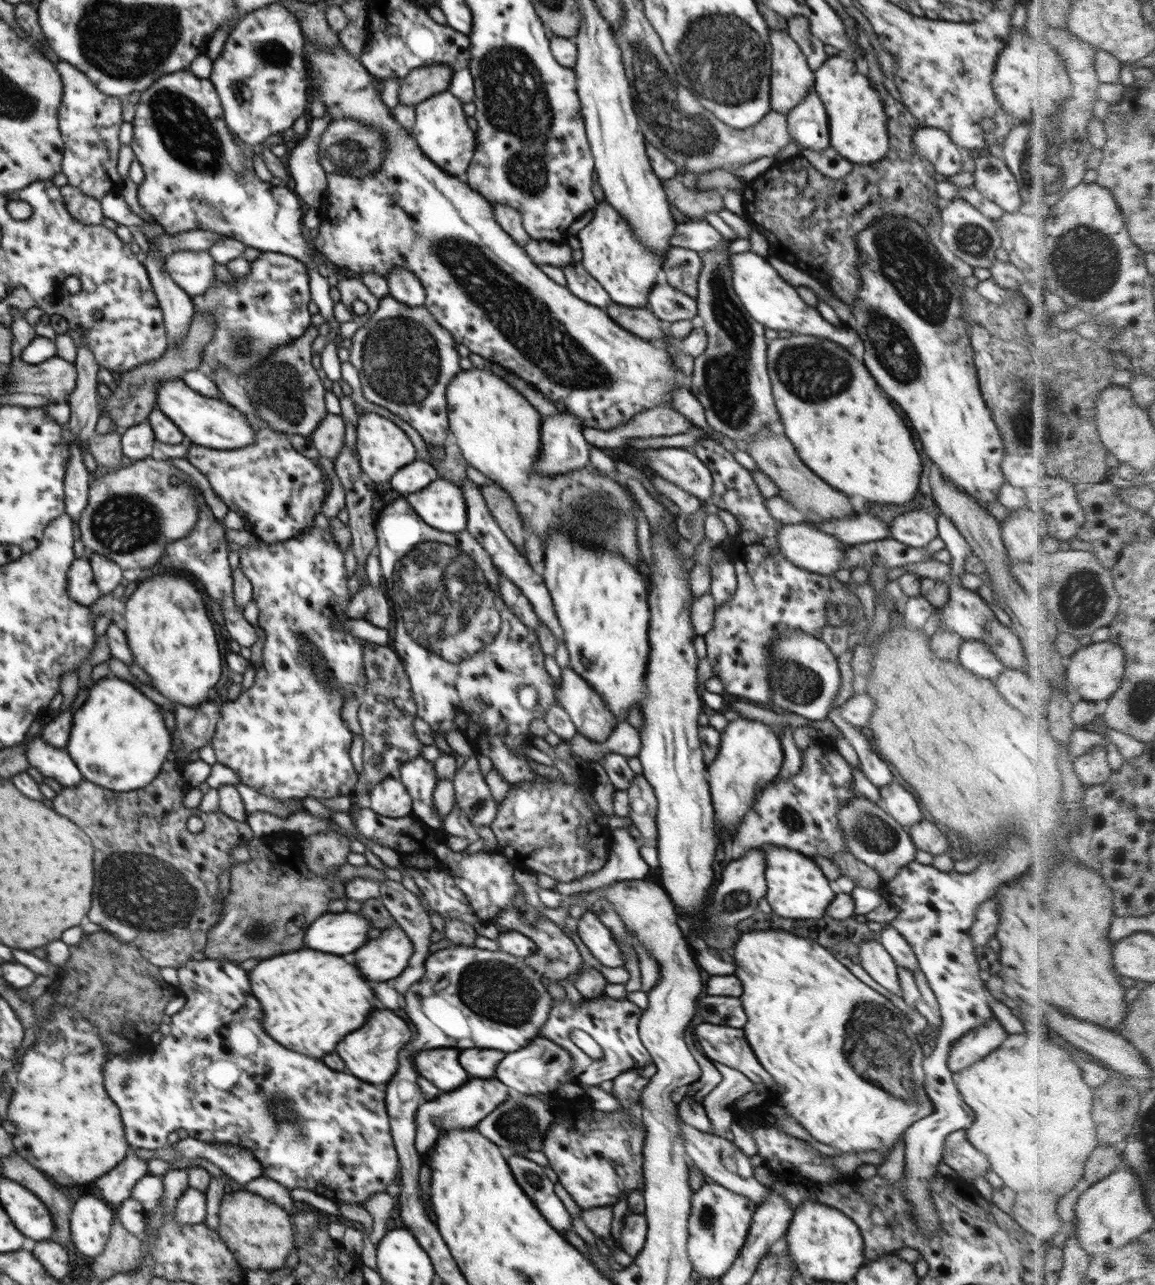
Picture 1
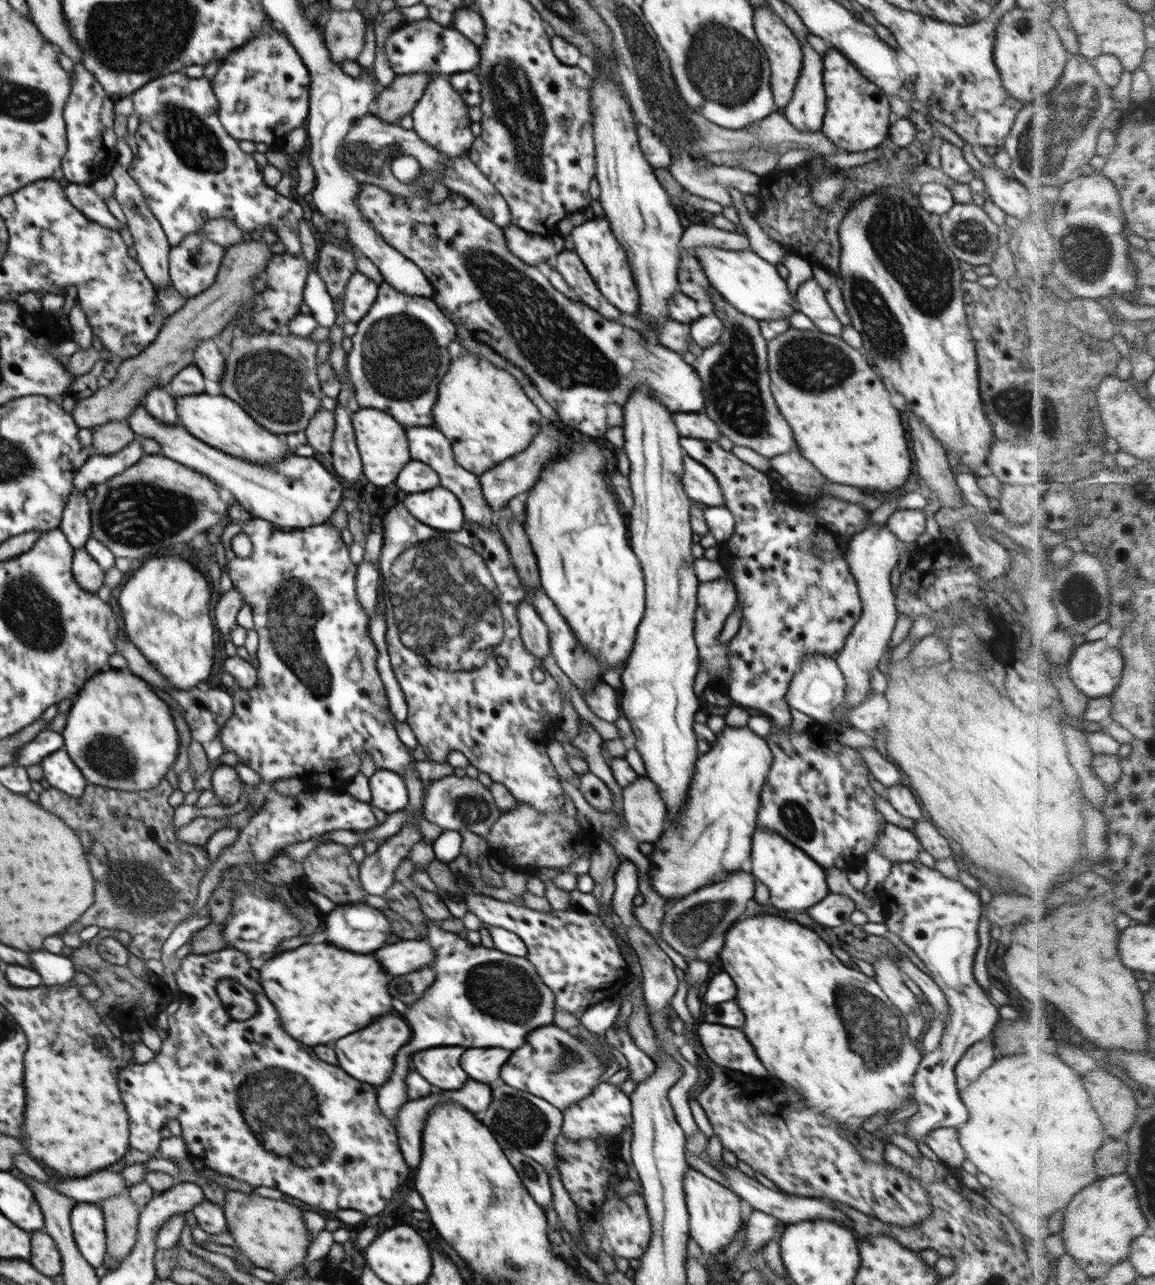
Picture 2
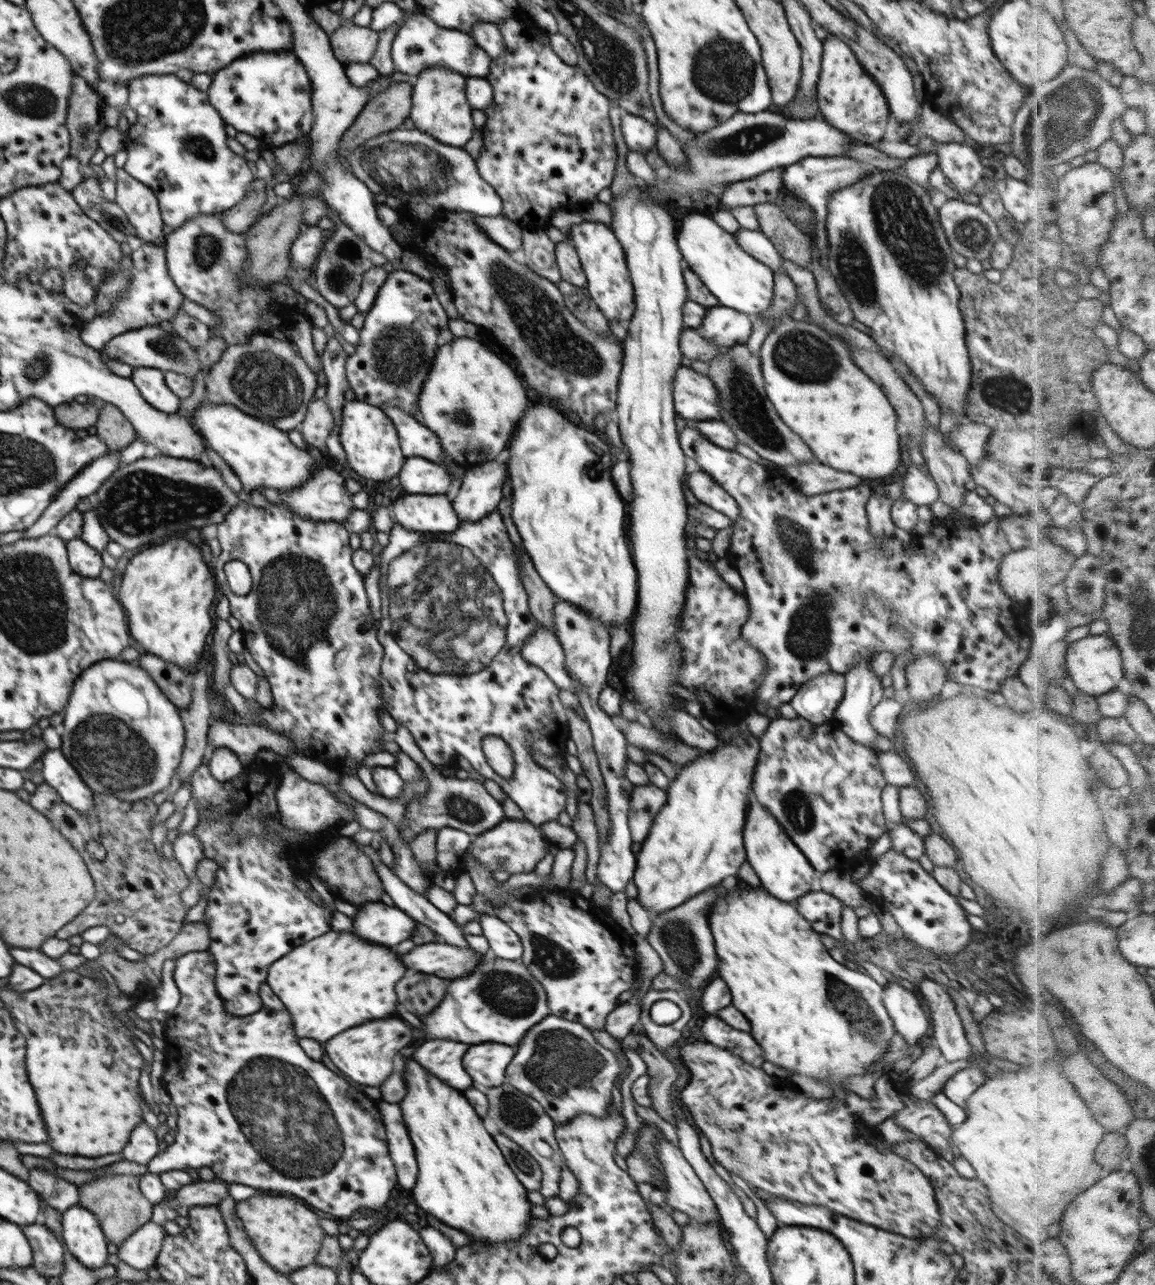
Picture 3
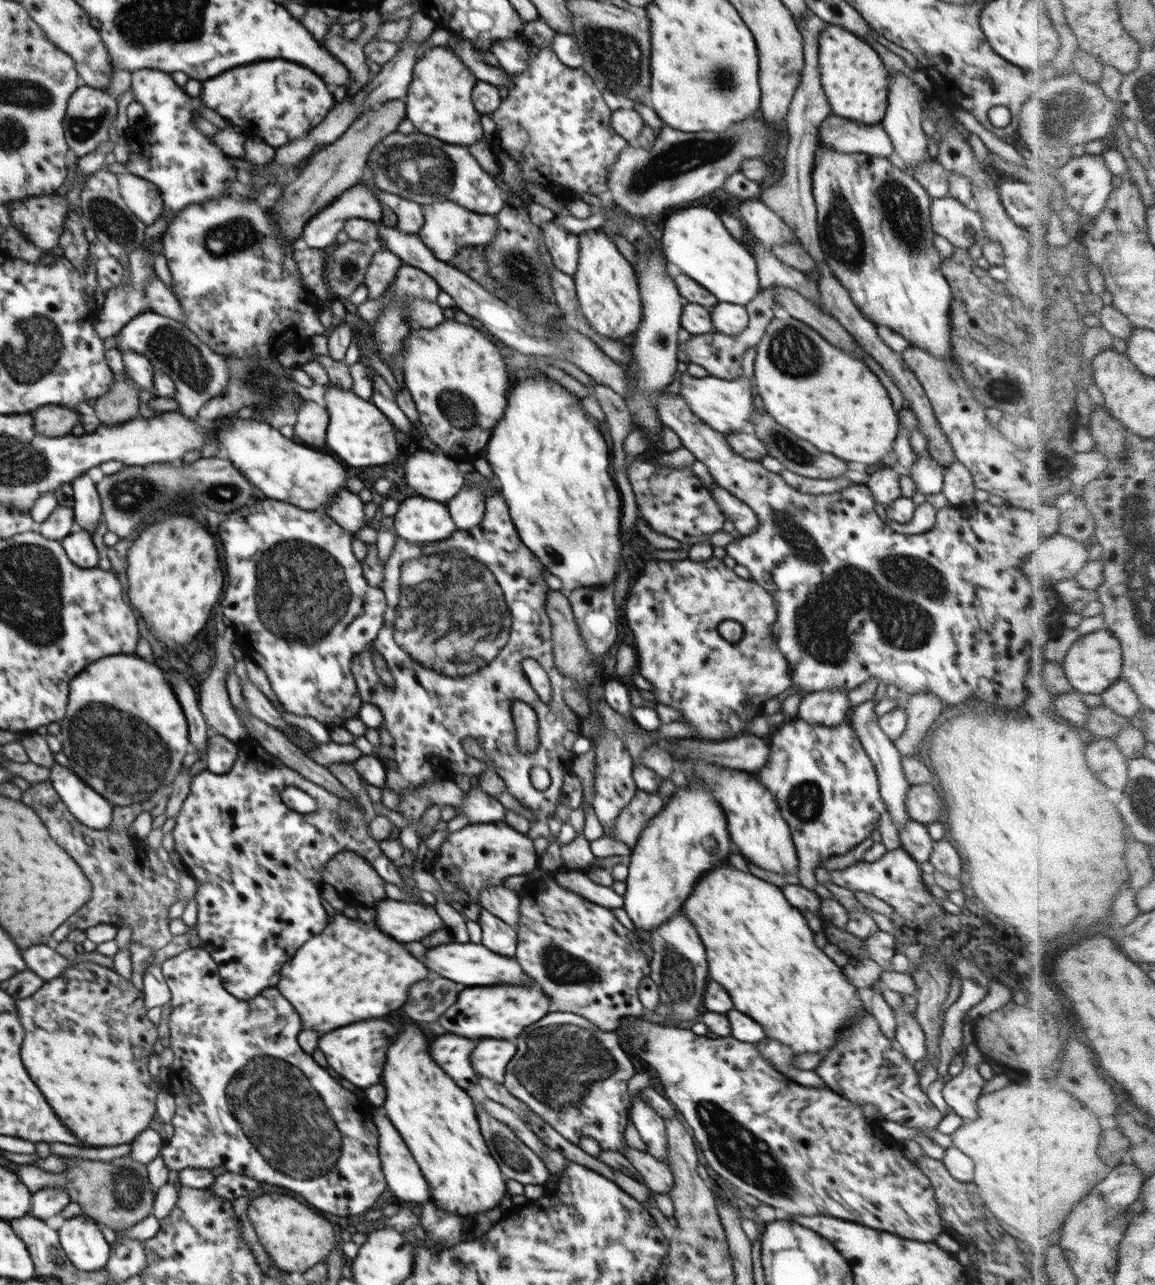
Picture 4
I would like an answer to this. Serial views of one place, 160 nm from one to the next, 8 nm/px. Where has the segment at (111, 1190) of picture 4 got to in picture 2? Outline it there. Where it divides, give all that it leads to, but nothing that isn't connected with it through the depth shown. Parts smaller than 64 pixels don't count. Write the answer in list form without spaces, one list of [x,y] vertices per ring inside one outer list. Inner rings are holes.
[[[129,1188],[97,1205],[104,1214],[107,1252],[114,1260],[122,1261],[136,1245],[141,1210],[130,1199]]]

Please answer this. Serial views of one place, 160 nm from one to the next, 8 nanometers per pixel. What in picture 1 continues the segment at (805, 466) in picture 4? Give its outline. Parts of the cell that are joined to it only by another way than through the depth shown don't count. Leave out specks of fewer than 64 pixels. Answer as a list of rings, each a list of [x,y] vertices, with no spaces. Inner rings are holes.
[[[716,246],[712,250],[700,252],[703,262],[698,277],[697,322],[701,323],[707,334],[707,347],[704,353],[694,360],[694,372],[688,380],[691,393],[705,410],[707,423],[717,432],[734,440],[749,442],[764,427],[770,427],[779,420],[773,401],[771,380],[767,371],[767,343],[764,337],[765,326],[756,322],[744,308],[742,301],[732,288],[733,268],[730,266],[730,246]]]

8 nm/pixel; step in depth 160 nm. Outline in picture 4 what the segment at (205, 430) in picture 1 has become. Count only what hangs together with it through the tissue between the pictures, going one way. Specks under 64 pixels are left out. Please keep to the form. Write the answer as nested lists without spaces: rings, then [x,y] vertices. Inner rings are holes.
[[[236,419],[231,423],[224,423],[217,428],[217,440],[224,455],[252,484],[258,488],[261,497],[286,502],[304,510],[320,511],[328,506],[340,489],[346,489],[345,464],[339,459],[326,456],[318,448],[310,448],[297,440],[286,438],[278,429],[273,428],[268,422],[249,421]]]

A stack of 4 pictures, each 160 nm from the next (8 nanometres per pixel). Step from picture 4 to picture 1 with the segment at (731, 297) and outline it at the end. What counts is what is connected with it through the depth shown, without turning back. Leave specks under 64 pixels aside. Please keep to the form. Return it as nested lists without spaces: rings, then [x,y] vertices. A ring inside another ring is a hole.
[[[754,252],[730,254],[728,262],[733,268],[732,288],[750,316],[765,328],[778,331],[792,330],[794,335],[827,338],[852,352],[859,336],[856,336],[857,332],[851,325],[842,323],[840,326],[834,326],[826,321],[818,309],[806,304],[800,298],[797,288],[785,282],[767,260],[768,258],[758,256]]]

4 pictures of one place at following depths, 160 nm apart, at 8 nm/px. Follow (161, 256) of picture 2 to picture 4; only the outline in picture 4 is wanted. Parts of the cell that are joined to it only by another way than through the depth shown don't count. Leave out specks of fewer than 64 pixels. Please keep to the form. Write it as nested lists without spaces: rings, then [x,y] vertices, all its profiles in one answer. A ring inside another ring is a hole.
[[[129,172],[116,175],[124,202],[145,227],[154,224],[163,216],[163,198],[155,184],[145,177]]]

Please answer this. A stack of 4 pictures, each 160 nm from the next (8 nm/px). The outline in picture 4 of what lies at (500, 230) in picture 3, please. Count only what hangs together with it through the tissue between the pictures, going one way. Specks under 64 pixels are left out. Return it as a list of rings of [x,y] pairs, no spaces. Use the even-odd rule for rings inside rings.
[[[439,201],[420,206],[424,206],[424,224],[419,231],[419,238],[437,260],[448,265],[454,262],[454,256],[458,254],[460,248],[490,245],[496,237],[498,223],[494,220],[494,215],[475,213],[452,201]]]

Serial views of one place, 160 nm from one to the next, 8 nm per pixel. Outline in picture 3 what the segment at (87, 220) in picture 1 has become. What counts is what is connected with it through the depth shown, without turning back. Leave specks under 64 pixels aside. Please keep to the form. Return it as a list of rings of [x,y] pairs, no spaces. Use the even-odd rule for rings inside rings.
[[[98,178],[84,179],[71,190],[71,195],[82,209],[84,217],[100,224],[100,227],[120,244],[126,242],[129,236],[136,236],[134,227],[118,203],[104,198]]]

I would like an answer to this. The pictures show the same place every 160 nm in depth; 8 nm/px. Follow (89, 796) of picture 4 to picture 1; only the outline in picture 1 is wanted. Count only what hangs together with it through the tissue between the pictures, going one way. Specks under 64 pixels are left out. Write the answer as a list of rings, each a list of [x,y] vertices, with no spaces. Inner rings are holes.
[[[40,735],[32,741],[26,749],[29,767],[34,767],[44,778],[57,780],[63,787],[78,786],[85,780],[65,749],[42,742]]]

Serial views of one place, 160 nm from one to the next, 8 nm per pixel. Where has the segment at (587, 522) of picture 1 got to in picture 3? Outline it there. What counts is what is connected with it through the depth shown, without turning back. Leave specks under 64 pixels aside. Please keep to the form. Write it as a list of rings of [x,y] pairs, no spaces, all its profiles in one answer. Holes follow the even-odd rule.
[[[466,336],[455,337],[448,344],[440,343],[429,377],[419,394],[417,406],[423,414],[424,425],[436,433],[449,458],[463,468],[492,461],[507,448],[524,413],[531,405],[521,380],[518,380],[518,374],[514,374],[514,370],[498,355],[480,340]]]

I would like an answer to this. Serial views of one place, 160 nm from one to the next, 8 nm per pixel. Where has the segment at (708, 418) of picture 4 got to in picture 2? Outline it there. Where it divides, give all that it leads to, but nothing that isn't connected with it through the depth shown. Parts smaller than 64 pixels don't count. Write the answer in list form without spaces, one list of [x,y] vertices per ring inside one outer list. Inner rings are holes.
[[[408,155],[399,156],[393,160],[391,171],[400,182],[402,189],[406,186],[405,184],[410,184],[410,182],[417,180],[422,186],[422,193],[412,197],[406,197],[403,192],[398,195],[385,194],[378,192],[373,184],[361,183],[355,201],[359,212],[362,213],[362,217],[366,217],[366,221],[372,223],[374,231],[376,231],[388,245],[392,246],[392,249],[396,249],[400,255],[404,255],[408,261],[416,264],[416,266],[422,270],[435,291],[431,297],[432,301],[434,301],[439,309],[448,317],[448,320],[461,322],[464,324],[464,328],[467,328],[471,332],[476,341],[488,344],[500,357],[507,359],[512,362],[514,366],[520,368],[520,370],[534,382],[534,386],[538,388],[538,392],[542,394],[544,400],[558,412],[562,422],[570,427],[577,428],[579,432],[585,436],[603,439],[609,427],[623,426],[625,404],[627,404],[629,396],[639,384],[645,384],[645,386],[649,388],[649,392],[660,401],[660,404],[665,406],[672,413],[702,412],[705,404],[701,378],[695,371],[694,365],[688,365],[684,362],[682,355],[660,344],[650,344],[644,337],[641,337],[640,332],[636,329],[628,328],[620,322],[603,318],[603,316],[592,307],[588,307],[582,301],[572,301],[570,297],[567,297],[562,294],[562,292],[556,290],[556,288],[553,288],[544,270],[540,270],[534,265],[525,264],[520,258],[514,257],[514,254],[512,254],[512,252],[508,250],[508,246],[506,246],[504,229],[498,227],[496,223],[484,218],[479,208],[475,204],[472,204],[472,201],[468,200],[463,194],[449,190],[448,196],[442,204],[429,205],[431,203],[428,201],[428,198],[430,196],[432,183],[430,182],[430,177],[426,177],[425,174],[422,174],[422,167],[417,158]]]

